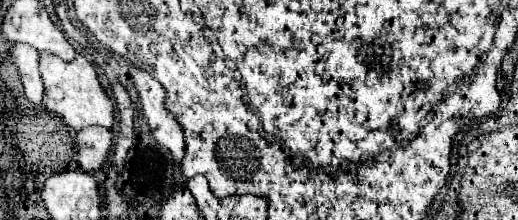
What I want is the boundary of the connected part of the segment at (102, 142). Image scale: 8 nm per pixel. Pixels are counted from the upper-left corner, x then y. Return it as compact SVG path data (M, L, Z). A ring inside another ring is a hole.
M88 126L76 134L76 142L80 146L78 164L84 172L90 172L90 170L98 170L104 164L108 150L112 146L112 134L108 128Z

